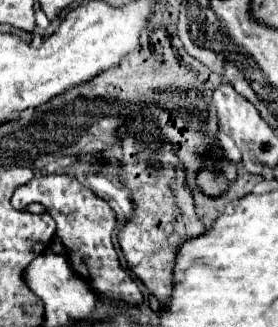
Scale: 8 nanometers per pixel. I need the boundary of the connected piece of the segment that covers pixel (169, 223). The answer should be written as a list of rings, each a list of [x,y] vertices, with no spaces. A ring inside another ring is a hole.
[[[136,118],[130,122],[130,130],[120,132],[120,138],[124,164],[120,178],[130,188],[138,210],[118,234],[120,248],[126,254],[130,270],[142,280],[148,292],[152,292],[160,304],[166,306],[174,288],[172,276],[178,246],[206,232],[206,226],[194,212],[194,200],[184,184],[184,166],[176,158],[172,146],[160,134],[158,124],[150,118]]]

